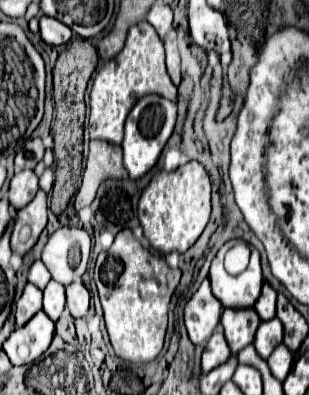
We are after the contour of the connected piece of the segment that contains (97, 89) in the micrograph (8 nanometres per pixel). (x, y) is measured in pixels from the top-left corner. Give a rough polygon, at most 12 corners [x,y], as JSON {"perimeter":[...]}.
{"perimeter":[[148,21],[94,77],[90,139],[122,143],[148,93],[176,101],[164,43]]}

